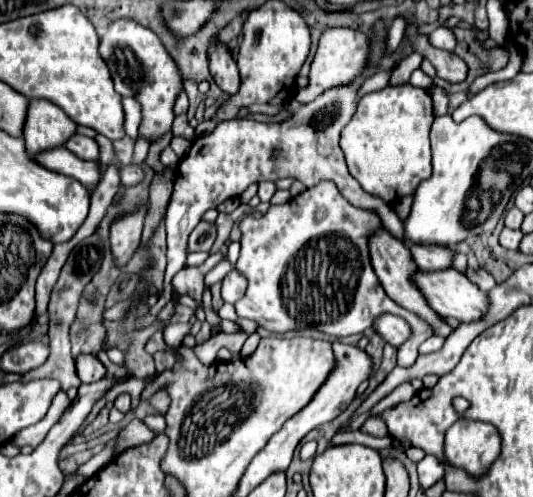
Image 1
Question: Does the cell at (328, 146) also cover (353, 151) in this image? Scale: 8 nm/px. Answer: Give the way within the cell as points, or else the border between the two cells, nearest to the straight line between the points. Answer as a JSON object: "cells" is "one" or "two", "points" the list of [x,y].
{"cells":"two","points":[[357,104],[352,120],[342,129],[339,142],[340,149],[342,149],[344,154],[349,172],[358,180],[362,189],[392,206]]}

